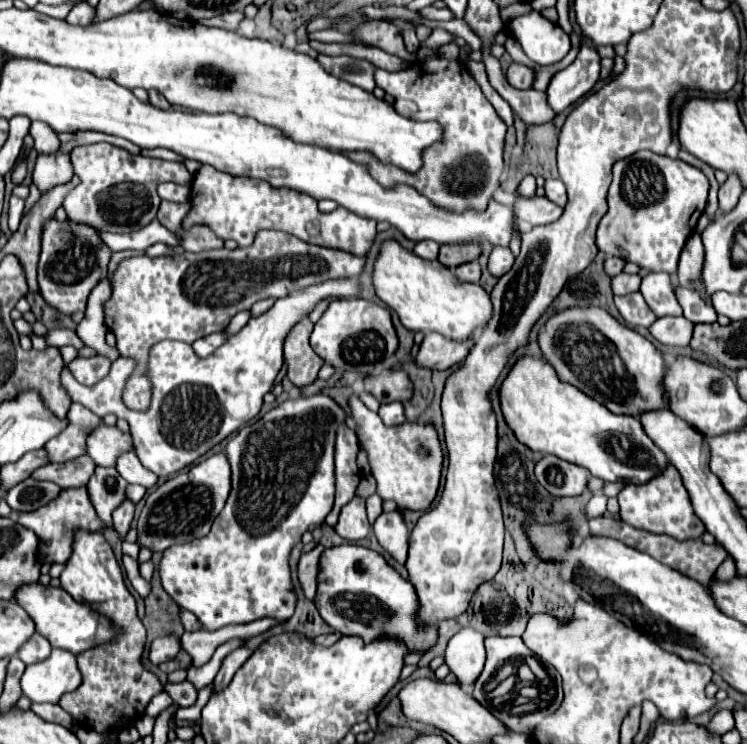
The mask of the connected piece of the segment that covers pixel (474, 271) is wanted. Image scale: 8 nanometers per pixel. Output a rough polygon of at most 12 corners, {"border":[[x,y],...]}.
{"border":[[480,264],[456,266],[454,274],[462,282],[480,280]]}

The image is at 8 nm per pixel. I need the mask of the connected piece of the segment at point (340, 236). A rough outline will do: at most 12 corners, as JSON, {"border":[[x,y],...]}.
{"border":[[202,166],[182,230],[240,248],[260,228],[366,254],[376,222]]}

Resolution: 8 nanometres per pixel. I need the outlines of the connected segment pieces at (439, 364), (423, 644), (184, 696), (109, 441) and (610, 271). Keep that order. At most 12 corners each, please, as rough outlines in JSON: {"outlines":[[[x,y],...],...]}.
{"outlines":[[[426,334],[414,364],[448,370],[462,362],[474,342],[448,342]],[[378,552],[320,558],[316,608],[366,644],[394,638],[426,654],[438,624]],[[188,680],[164,690],[184,708],[196,702],[198,690]],[[98,426],[86,440],[96,466],[114,466],[120,450],[130,450],[130,436],[116,426]],[[606,258],[604,272],[610,278],[620,274],[624,260]]]}

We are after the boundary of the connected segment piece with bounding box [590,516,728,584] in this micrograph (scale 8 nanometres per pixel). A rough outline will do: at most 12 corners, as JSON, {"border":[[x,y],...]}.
{"border":[[614,516],[590,534],[620,540],[700,584],[728,558],[720,544],[680,542]]}

